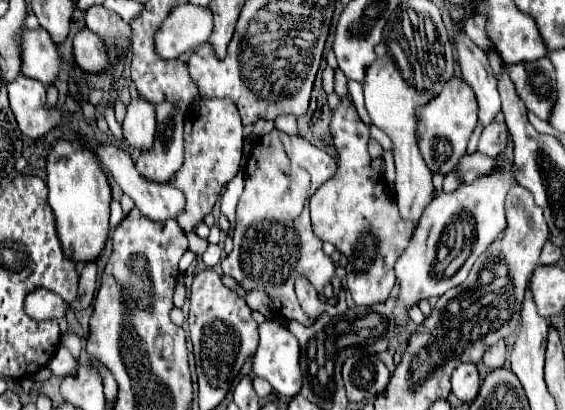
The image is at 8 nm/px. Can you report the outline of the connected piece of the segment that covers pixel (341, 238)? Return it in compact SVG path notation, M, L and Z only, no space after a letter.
M336 70L334 92L340 96L340 104L332 108L330 136L332 146L336 148L338 170L310 198L310 218L314 234L324 242L332 242L348 258L346 280L354 304L372 306L384 302L394 288L394 262L410 242L412 224L400 216L396 198L390 196L390 184L384 174L378 174L372 168L372 158L366 150L370 130L354 110L348 80L340 70Z

